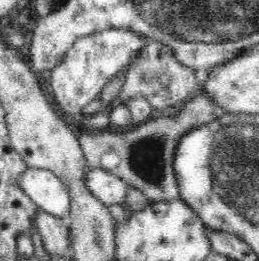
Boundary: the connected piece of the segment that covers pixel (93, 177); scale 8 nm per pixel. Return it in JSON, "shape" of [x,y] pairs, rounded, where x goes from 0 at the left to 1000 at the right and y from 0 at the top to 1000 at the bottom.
{"shape":[[[336,636],[324,690],[336,724],[405,785],[483,778],[498,709],[425,655]]]}

